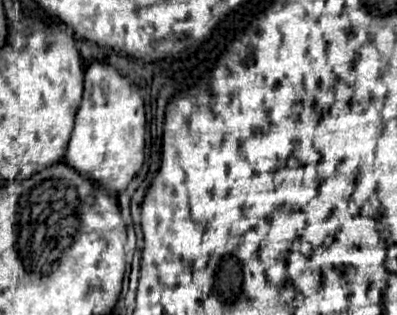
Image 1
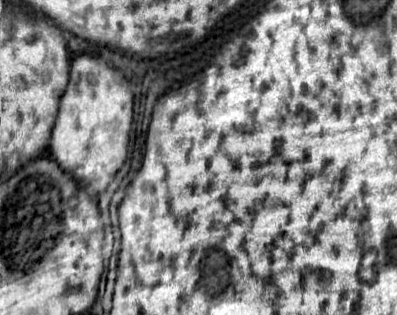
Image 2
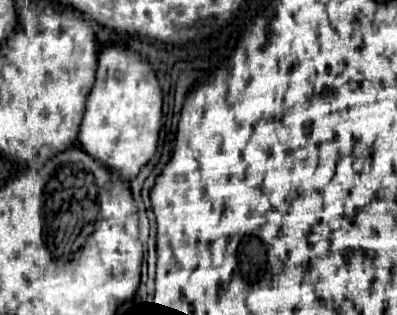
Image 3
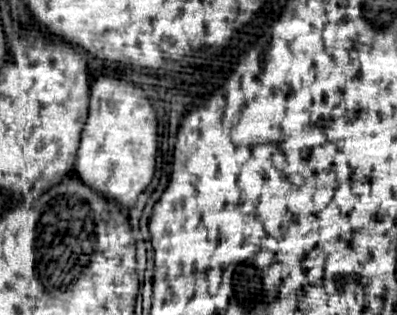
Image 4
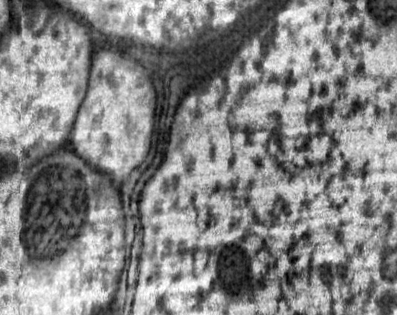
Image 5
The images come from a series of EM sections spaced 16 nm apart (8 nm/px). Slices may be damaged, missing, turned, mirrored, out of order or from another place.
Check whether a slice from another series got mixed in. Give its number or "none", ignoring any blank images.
none

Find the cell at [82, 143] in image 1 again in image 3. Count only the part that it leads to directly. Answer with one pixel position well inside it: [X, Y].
[121, 130]

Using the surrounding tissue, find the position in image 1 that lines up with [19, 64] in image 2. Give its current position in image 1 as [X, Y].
[37, 76]

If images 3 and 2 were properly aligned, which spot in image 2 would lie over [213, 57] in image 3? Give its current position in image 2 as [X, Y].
[185, 69]

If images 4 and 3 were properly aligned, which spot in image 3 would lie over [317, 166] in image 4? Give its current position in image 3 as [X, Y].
[320, 137]

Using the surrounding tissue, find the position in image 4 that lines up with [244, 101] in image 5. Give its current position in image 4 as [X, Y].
[245, 115]

